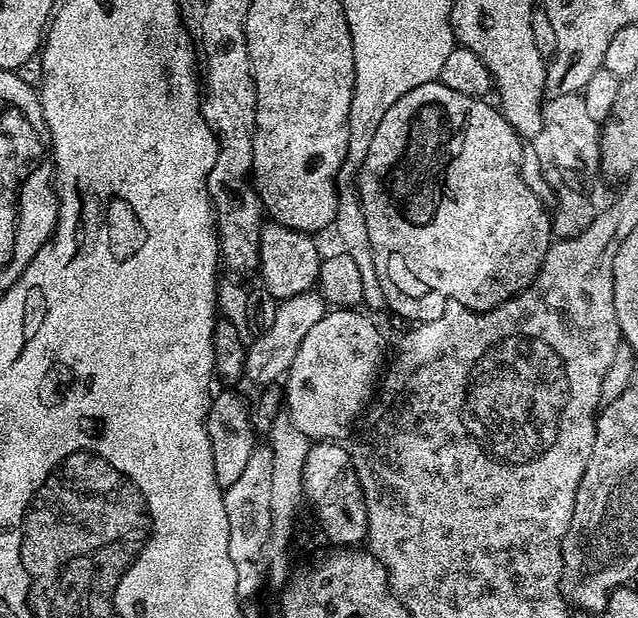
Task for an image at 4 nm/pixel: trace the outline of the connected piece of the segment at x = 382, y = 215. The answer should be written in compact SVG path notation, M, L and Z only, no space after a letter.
M436 79L421 87L413 87L413 91L402 93L397 103L383 110L381 123L377 123L374 131L369 134L368 141L371 142L367 145L367 154L362 154L361 157L363 166L359 172L359 198L386 308L388 310L391 308L397 316L411 321L407 323L422 323L437 319L443 314L443 308L453 301L461 303L466 309L472 309L475 313L487 313L499 305L504 305L510 297L522 293L538 275L541 263L551 246L553 234L548 206L539 201L521 177L523 141L498 108L489 102L490 100L481 97L461 95L461 91L452 91L450 87L445 87Z

